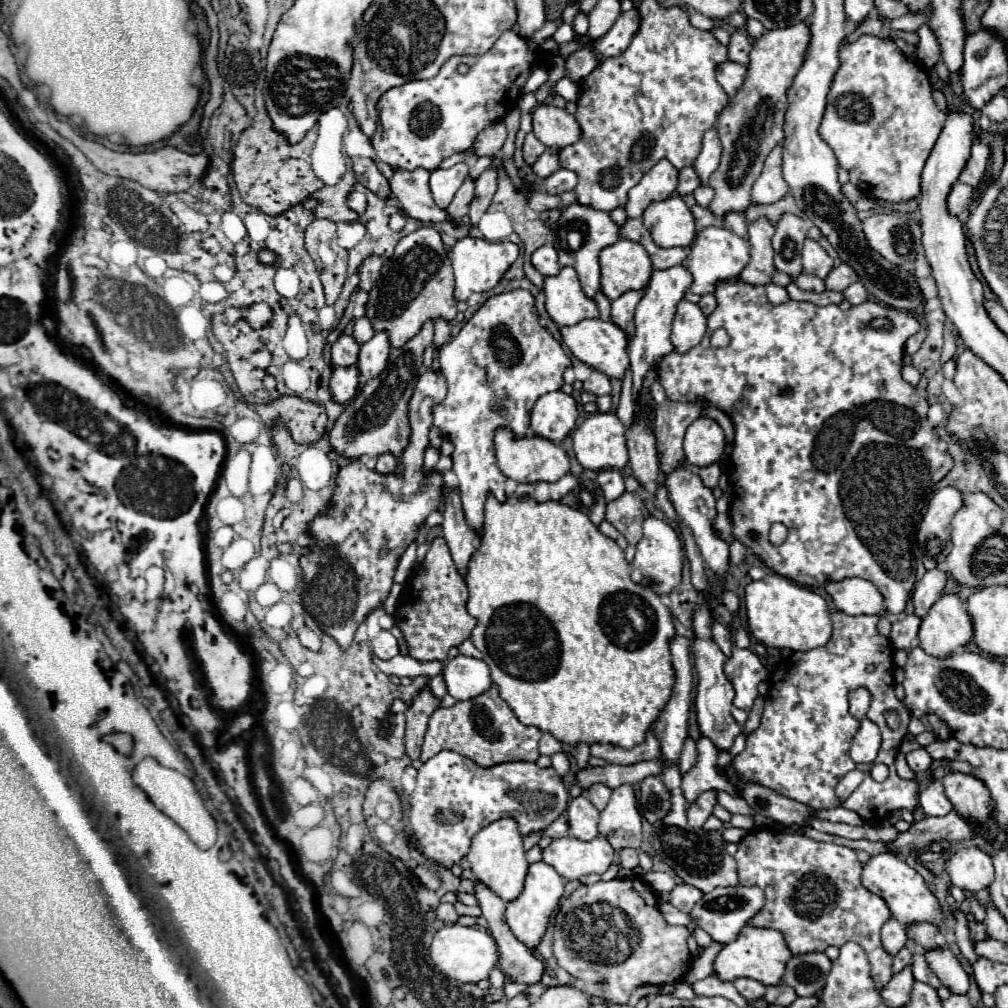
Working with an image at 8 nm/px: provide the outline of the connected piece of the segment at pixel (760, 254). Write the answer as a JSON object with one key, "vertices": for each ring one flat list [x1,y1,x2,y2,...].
{"vertices":[[756,219,748,225,748,243,750,243,750,263,742,269,740,279,752,285,768,285,776,271,772,257,772,235,774,225,768,219]]}

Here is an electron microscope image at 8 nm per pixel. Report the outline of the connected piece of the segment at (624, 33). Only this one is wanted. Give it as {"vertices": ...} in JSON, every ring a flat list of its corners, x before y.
{"vertices":[[630,9,630,11,622,13,618,17,618,21,614,23,614,27,604,37,594,41,594,47,598,51,598,59,602,61,606,57,620,55,630,45,630,39,638,31,638,23,640,23,638,9]]}

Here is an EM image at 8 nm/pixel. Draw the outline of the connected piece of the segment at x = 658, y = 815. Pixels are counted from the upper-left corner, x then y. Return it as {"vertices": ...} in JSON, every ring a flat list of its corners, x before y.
{"vertices":[[650,775,640,783,640,807,650,823,656,823,670,811,670,793,658,775]]}

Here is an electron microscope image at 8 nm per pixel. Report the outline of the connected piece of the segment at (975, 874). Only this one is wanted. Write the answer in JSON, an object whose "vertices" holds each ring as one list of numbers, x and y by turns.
{"vertices":[[980,847,960,849,950,855,944,863,944,869,950,877,950,885,962,891,982,891,994,881,994,867,988,853]]}

